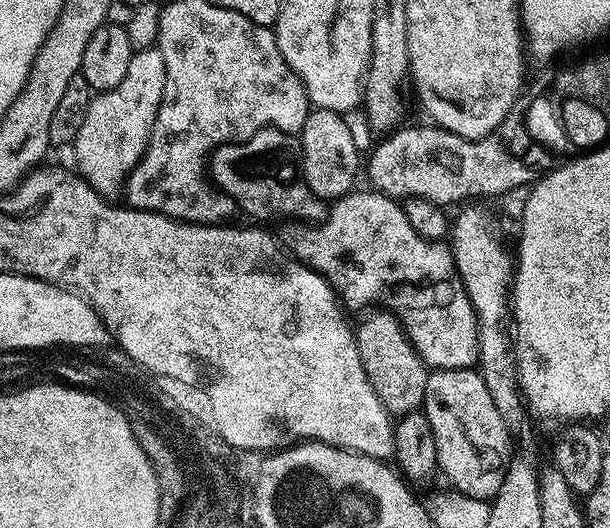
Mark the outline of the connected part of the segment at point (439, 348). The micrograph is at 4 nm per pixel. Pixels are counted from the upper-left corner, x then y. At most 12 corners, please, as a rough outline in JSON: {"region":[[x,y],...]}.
{"region":[[350,191],[284,244],[346,310],[394,313],[426,366],[478,360],[452,248]]}

